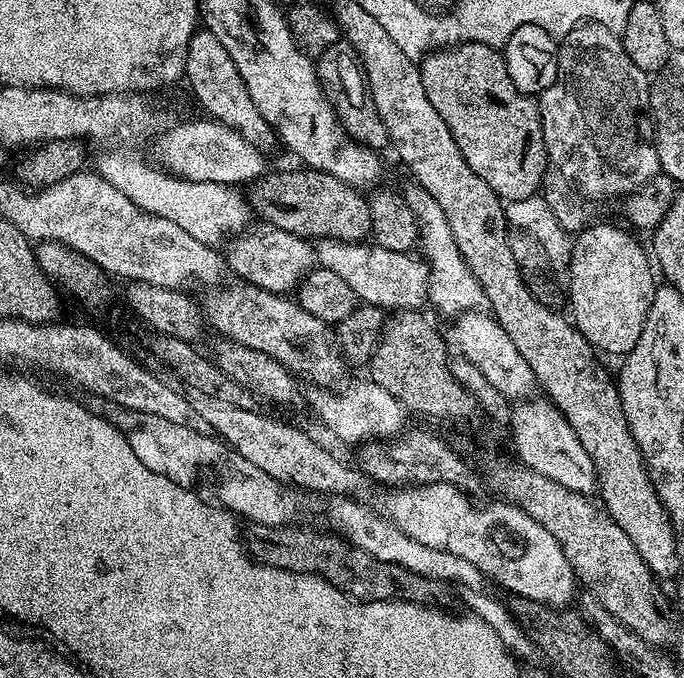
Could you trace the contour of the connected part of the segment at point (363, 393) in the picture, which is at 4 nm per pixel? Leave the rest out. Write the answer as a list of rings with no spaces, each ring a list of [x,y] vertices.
[[[371,378],[350,380],[341,387],[341,394],[332,388],[311,387],[310,392],[305,393],[305,401],[308,400],[323,424],[346,444],[356,446],[373,440],[389,440],[399,435],[405,427],[403,404]]]

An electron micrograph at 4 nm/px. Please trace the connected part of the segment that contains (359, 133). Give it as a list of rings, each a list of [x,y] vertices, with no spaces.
[[[343,38],[338,39],[335,44],[316,57],[314,63],[318,82],[330,106],[336,111],[336,119],[340,121],[346,134],[357,140],[359,144],[364,144],[373,150],[389,147],[388,131],[374,106],[372,95],[368,93],[368,81],[360,66],[360,59],[356,57],[356,51],[352,49],[351,44]]]

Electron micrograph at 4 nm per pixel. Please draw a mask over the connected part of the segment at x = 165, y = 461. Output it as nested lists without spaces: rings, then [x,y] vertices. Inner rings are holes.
[[[88,396],[86,403],[91,412],[104,417],[128,437],[130,450],[134,450],[134,458],[138,458],[142,466],[170,478],[170,482],[182,485],[185,490],[191,489],[192,483],[199,476],[205,476],[216,484],[228,484],[223,507],[231,513],[238,512],[254,520],[260,524],[258,526],[264,528],[291,525],[288,523],[299,514],[301,493],[295,487],[285,486],[270,474],[266,474],[215,435],[200,428],[178,426],[178,422],[158,418],[158,414],[123,408],[114,402],[103,400],[100,396]]]

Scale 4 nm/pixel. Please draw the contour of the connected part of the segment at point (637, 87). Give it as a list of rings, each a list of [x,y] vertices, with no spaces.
[[[585,22],[559,41],[556,81],[538,96],[544,149],[548,155],[542,195],[569,234],[579,233],[593,219],[592,204],[611,196],[623,198],[661,175],[656,148],[645,133],[644,136],[640,133],[640,123],[643,120],[645,123],[648,112],[649,87],[649,73],[638,70],[638,66],[630,62],[623,39],[606,30],[606,26]]]

